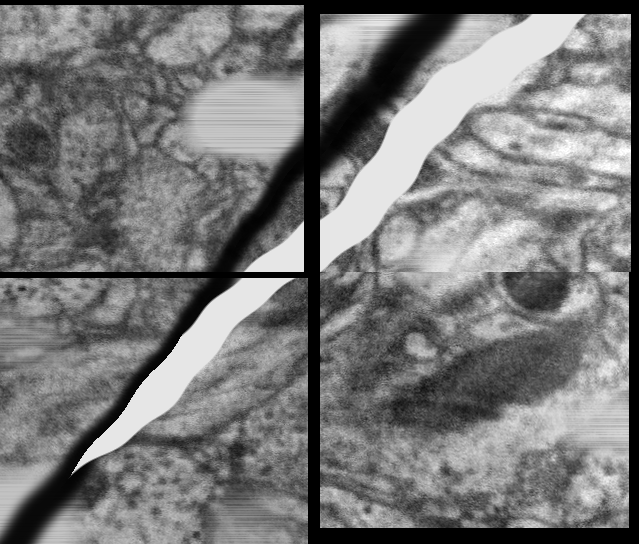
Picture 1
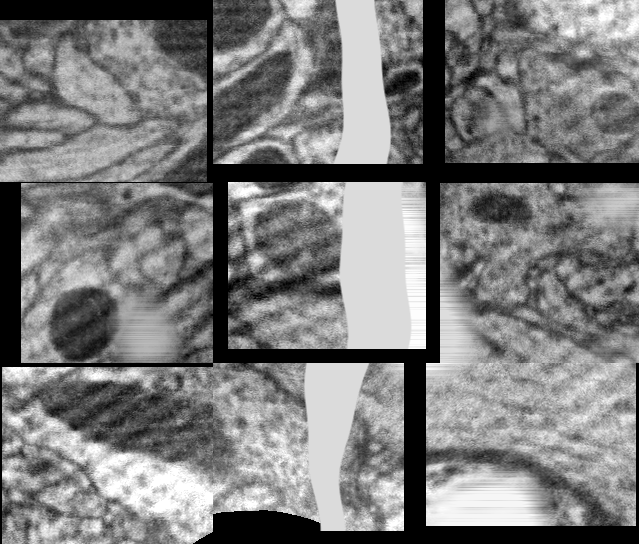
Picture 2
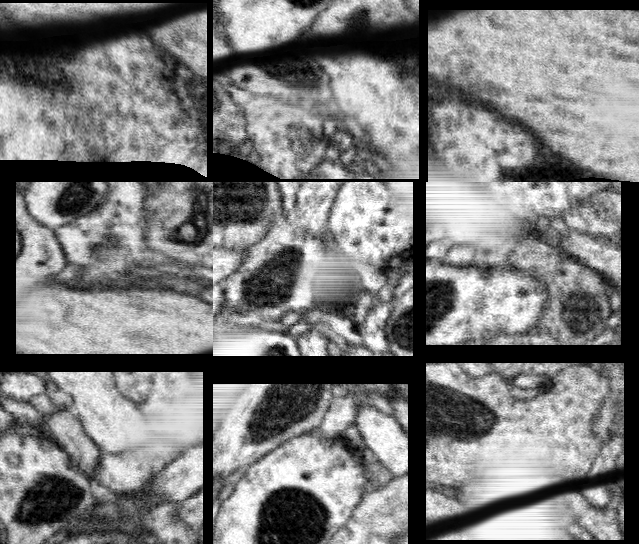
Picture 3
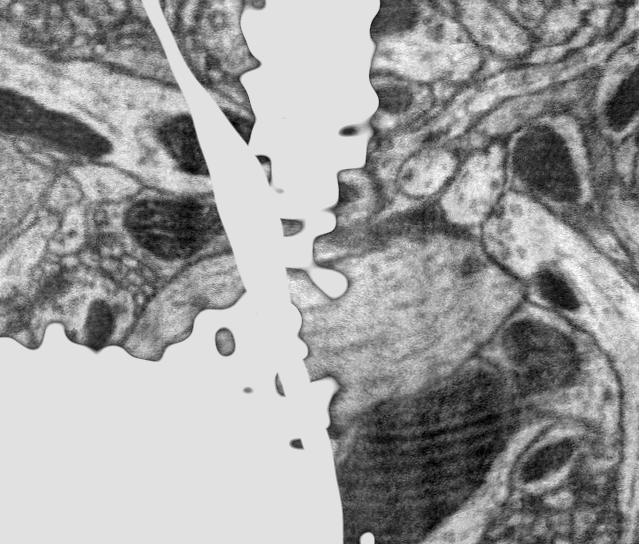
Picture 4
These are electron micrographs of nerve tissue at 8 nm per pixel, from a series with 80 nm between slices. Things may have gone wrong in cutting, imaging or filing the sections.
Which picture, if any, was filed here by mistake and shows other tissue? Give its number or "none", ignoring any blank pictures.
none

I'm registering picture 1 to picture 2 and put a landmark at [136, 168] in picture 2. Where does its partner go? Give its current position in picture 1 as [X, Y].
[452, 147]

